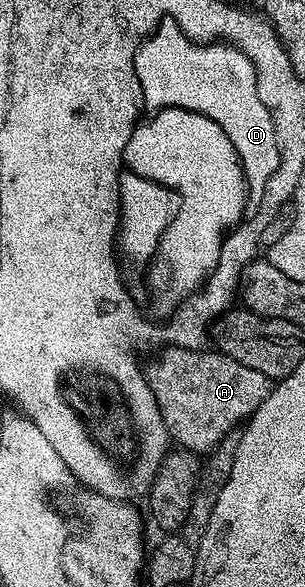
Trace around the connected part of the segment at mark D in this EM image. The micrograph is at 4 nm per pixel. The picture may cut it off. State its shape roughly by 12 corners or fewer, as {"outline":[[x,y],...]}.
{"outline":[[158,23],[135,62],[138,133],[166,113],[218,127],[248,171],[278,171],[274,103],[230,35]]}

